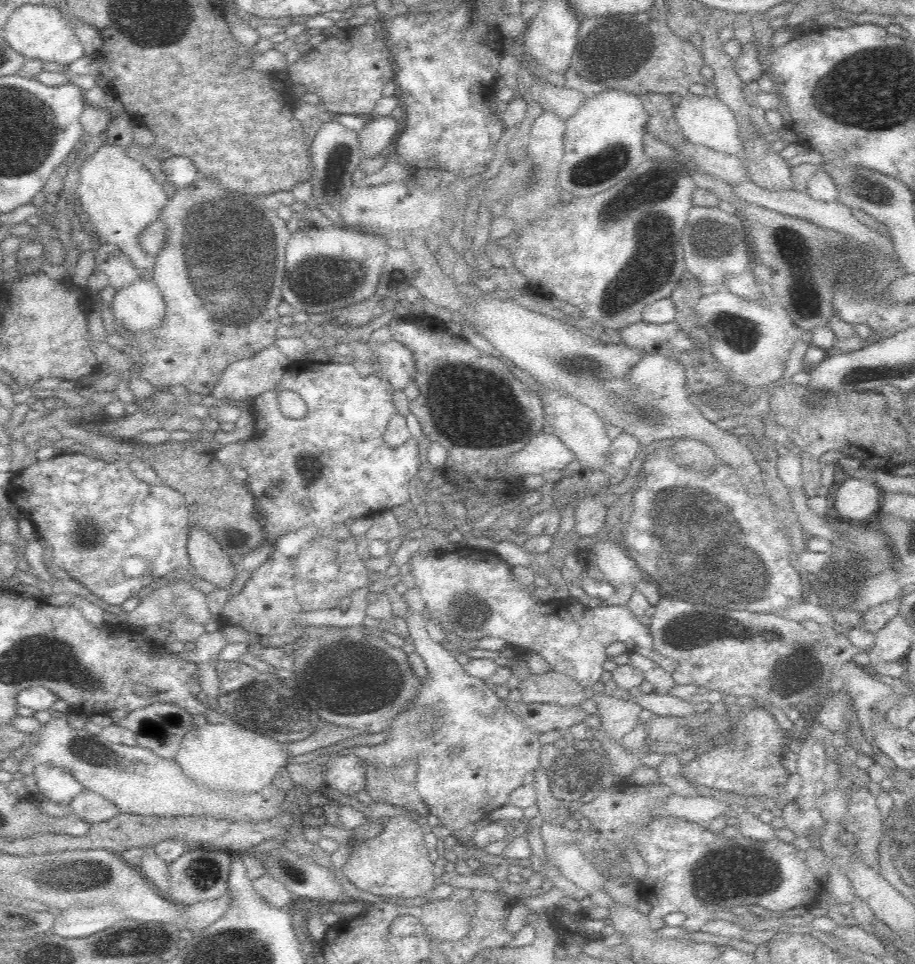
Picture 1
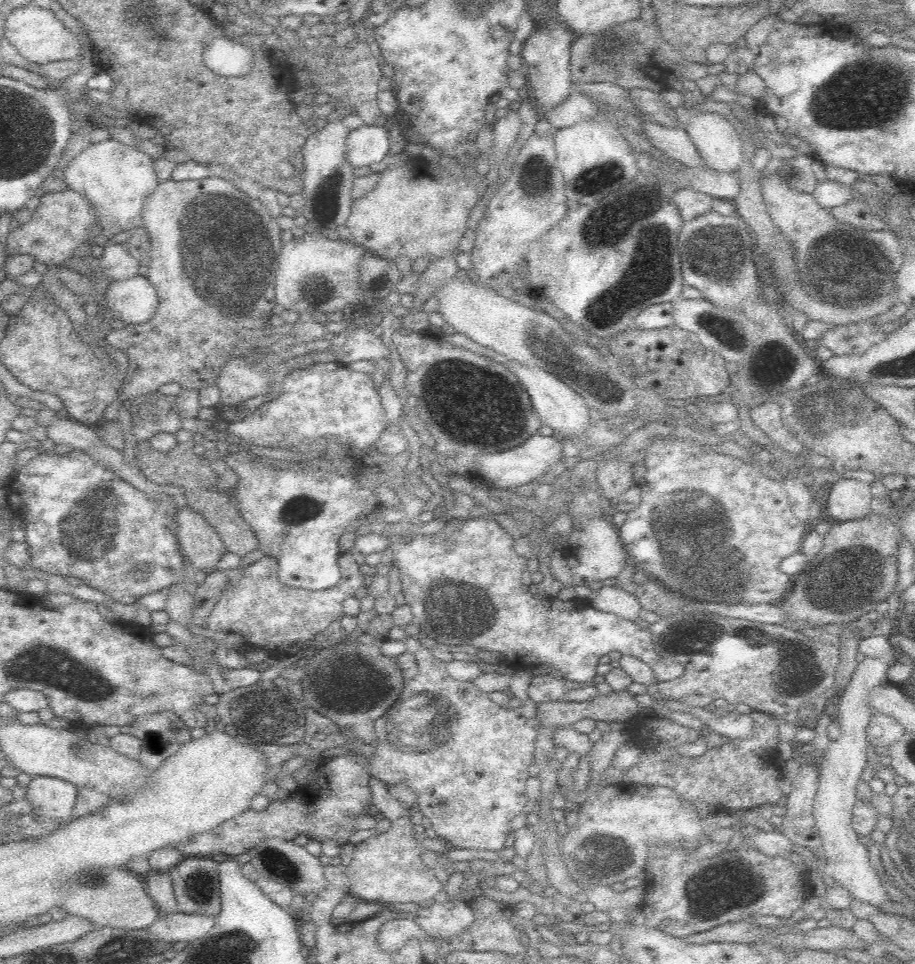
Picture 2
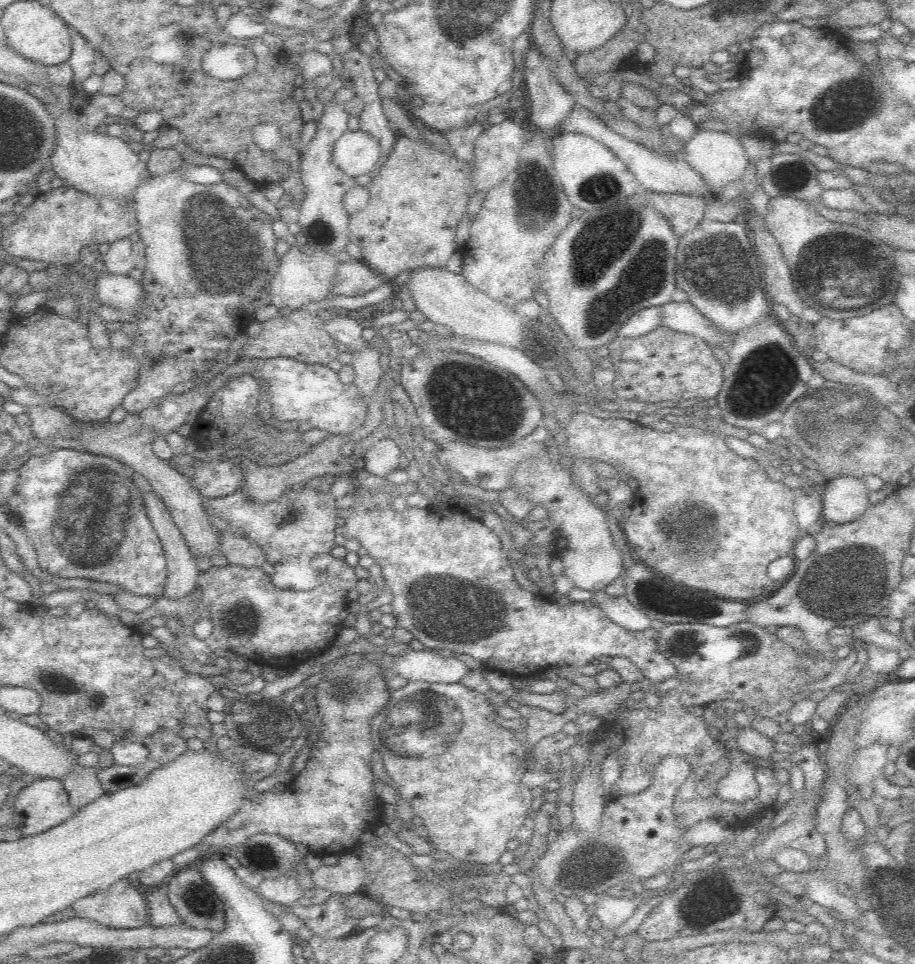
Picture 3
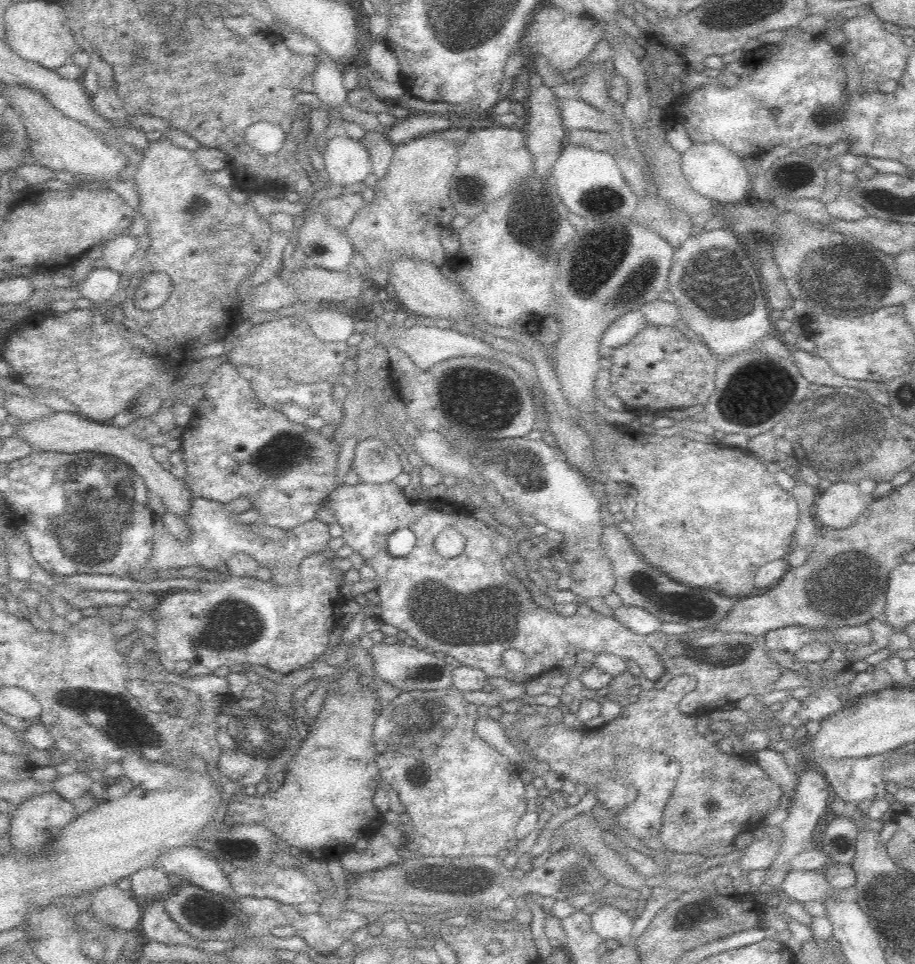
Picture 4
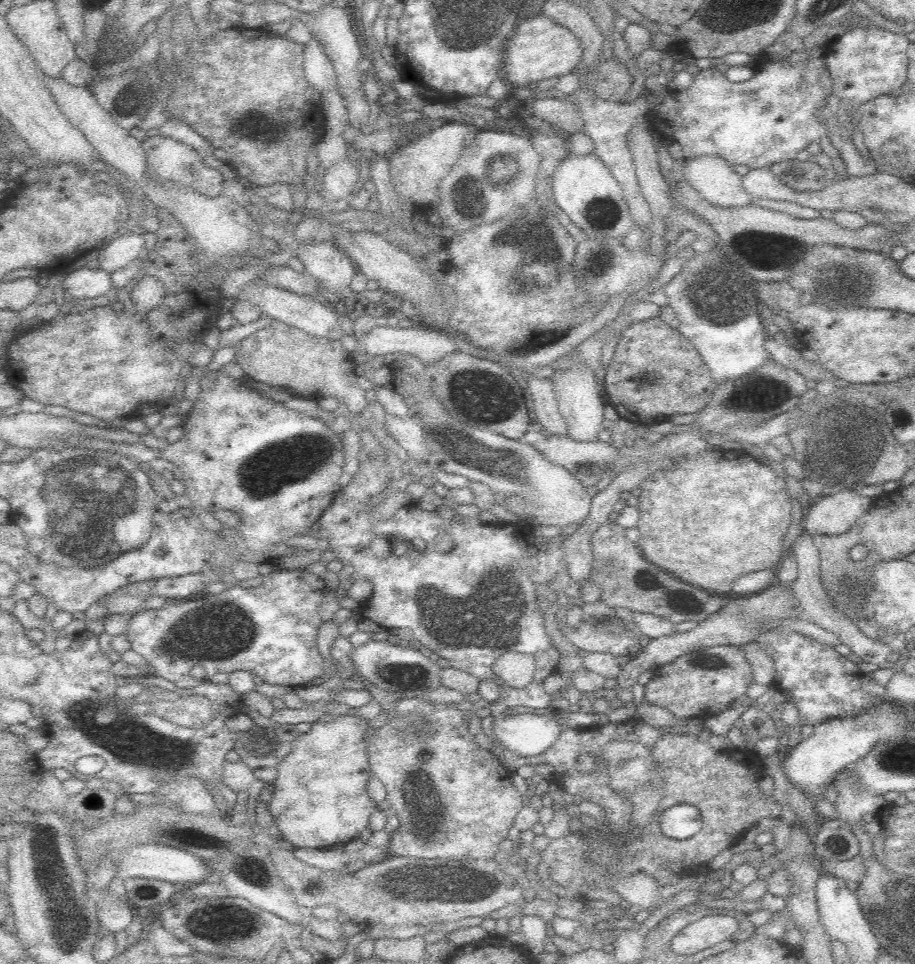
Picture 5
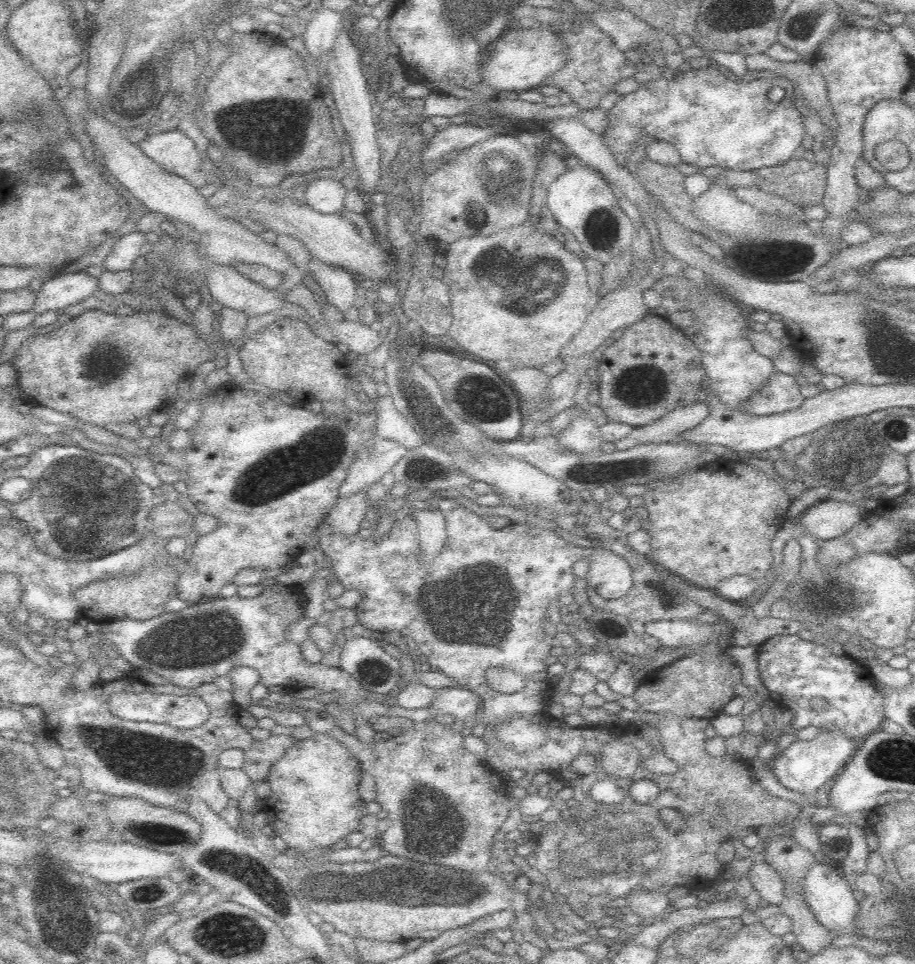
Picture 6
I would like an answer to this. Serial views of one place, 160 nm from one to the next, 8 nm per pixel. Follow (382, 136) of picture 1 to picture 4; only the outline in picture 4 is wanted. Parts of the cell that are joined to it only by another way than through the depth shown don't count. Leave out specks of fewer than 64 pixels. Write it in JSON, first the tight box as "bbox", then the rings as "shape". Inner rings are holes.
{"bbox":[322,135,372,187],"shape":[[[346,135],[328,141],[322,151],[329,184],[344,187],[365,183],[372,172],[370,153],[362,140]]]}

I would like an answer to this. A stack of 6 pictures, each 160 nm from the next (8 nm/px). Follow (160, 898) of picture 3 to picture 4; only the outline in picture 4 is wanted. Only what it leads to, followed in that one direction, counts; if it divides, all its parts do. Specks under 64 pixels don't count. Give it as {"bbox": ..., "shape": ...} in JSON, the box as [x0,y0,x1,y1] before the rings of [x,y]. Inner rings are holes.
{"bbox":[138,900,197,946],"shape":[[[158,900],[144,910],[144,916],[141,916],[138,926],[138,930],[142,930],[141,934],[144,936],[142,941],[176,946],[197,946],[197,941],[180,929],[180,925],[170,918],[164,906],[164,900]]]}

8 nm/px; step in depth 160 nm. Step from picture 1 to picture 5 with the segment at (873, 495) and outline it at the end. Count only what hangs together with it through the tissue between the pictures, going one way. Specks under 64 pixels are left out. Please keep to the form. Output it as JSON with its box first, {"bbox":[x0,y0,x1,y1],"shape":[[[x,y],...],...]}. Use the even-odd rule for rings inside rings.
{"bbox":[800,490,872,536],"shape":[[[854,490],[834,491],[814,500],[806,508],[800,531],[810,536],[839,535],[851,526],[871,508],[872,499],[862,496]]]}

